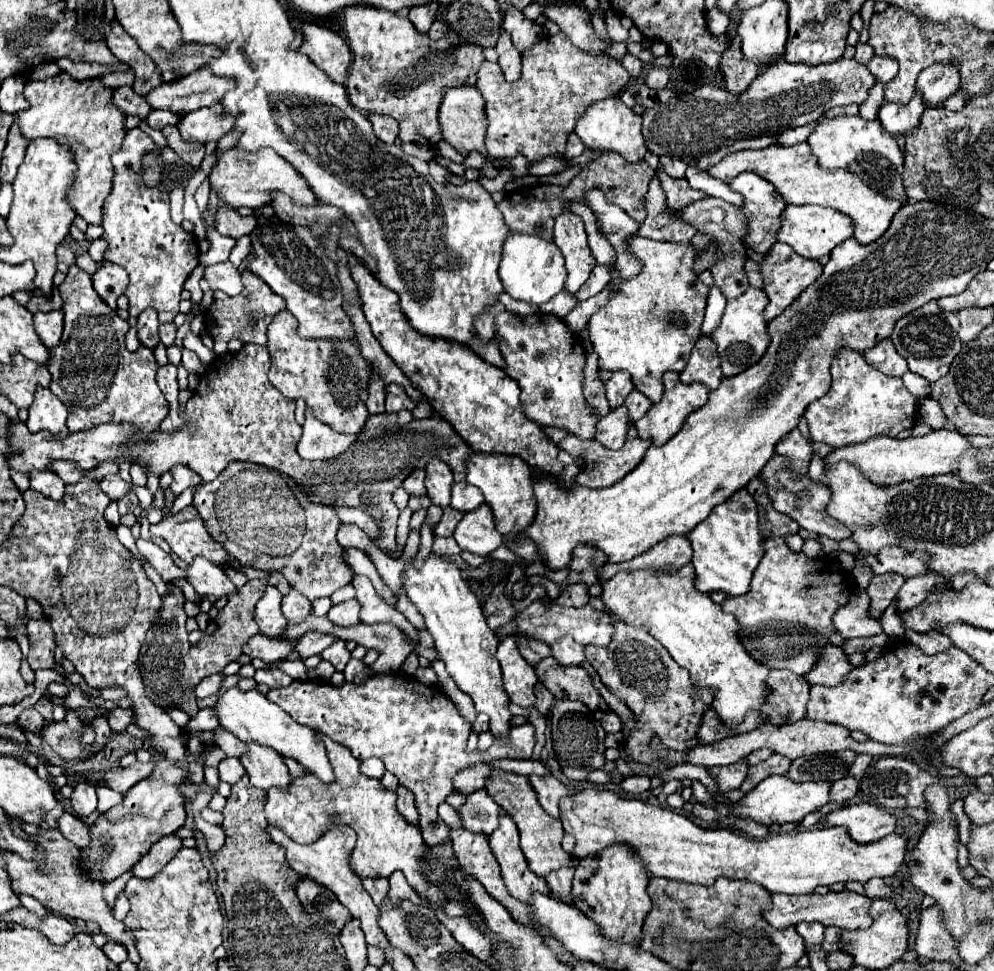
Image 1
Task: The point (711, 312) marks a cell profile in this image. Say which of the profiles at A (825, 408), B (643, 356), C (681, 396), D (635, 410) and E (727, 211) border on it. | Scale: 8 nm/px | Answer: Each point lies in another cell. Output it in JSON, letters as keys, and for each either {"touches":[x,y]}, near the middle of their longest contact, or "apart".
{"A":"apart","B":{"touches":[704,310]},"C":"apart","D":"apart","E":{"touches":[721,290]}}

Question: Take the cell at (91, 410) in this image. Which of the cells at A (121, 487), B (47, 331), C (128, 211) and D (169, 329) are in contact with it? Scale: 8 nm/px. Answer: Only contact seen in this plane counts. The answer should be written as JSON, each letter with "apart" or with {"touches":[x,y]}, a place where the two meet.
{"A":"apart","B":{"touches":[62,330]},"C":{"touches":[154,309]},"D":{"touches":[158,332]}}

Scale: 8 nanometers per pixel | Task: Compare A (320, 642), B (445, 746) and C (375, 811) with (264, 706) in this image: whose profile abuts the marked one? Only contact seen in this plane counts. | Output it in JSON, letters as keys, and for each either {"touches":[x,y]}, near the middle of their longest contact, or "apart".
{"A":"apart","B":{"touches":[288,713]},"C":{"touches":[328,761]}}

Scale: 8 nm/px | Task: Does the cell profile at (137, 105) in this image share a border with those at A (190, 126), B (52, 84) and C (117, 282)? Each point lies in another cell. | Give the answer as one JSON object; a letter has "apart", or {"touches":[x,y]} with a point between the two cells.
{"A":"apart","B":{"touches":[114,104]},"C":"apart"}

